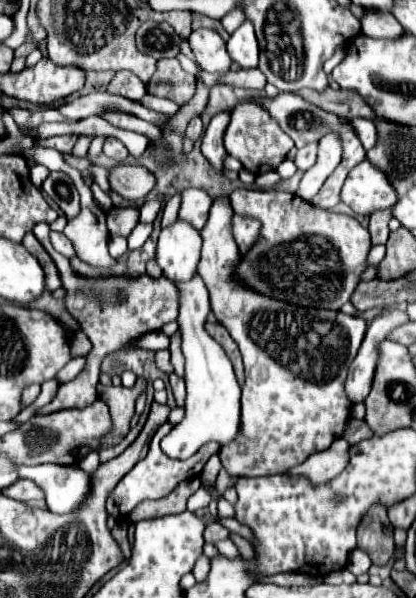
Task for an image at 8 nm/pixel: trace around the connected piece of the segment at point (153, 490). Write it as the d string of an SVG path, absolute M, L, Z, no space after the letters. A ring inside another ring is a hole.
M165 422L153 436L151 444L149 444L149 454L139 460L133 470L129 470L123 480L115 486L115 490L109 494L107 498L107 512L113 514L115 518L125 518L141 500L159 500L159 498L165 498L167 494L171 494L171 490L177 488L177 484L181 484L183 480L187 478L193 478L193 476L199 476L203 466L207 464L207 460L220 450L221 445L217 442L207 442L205 446L201 446L191 458L187 460L173 460L173 458L167 458L163 452L159 452L159 440L161 436L165 436L169 430L173 428L171 422Z

